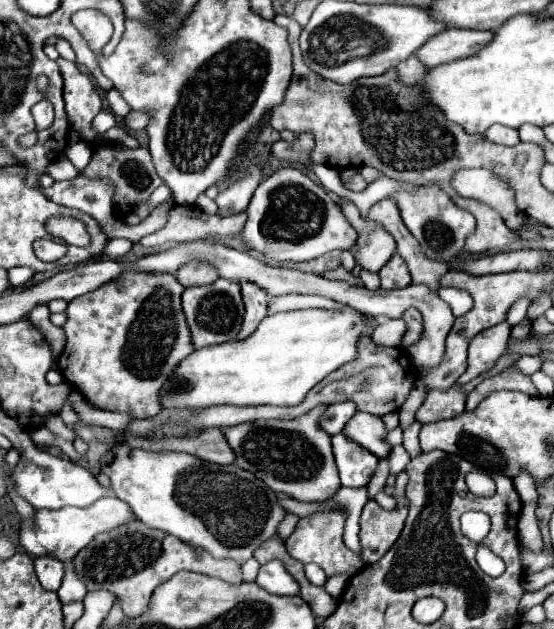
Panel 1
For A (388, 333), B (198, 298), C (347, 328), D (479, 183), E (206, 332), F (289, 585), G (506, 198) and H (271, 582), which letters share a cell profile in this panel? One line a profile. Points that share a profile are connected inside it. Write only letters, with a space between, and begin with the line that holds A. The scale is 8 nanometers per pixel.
A
B E
C
D G
F H

